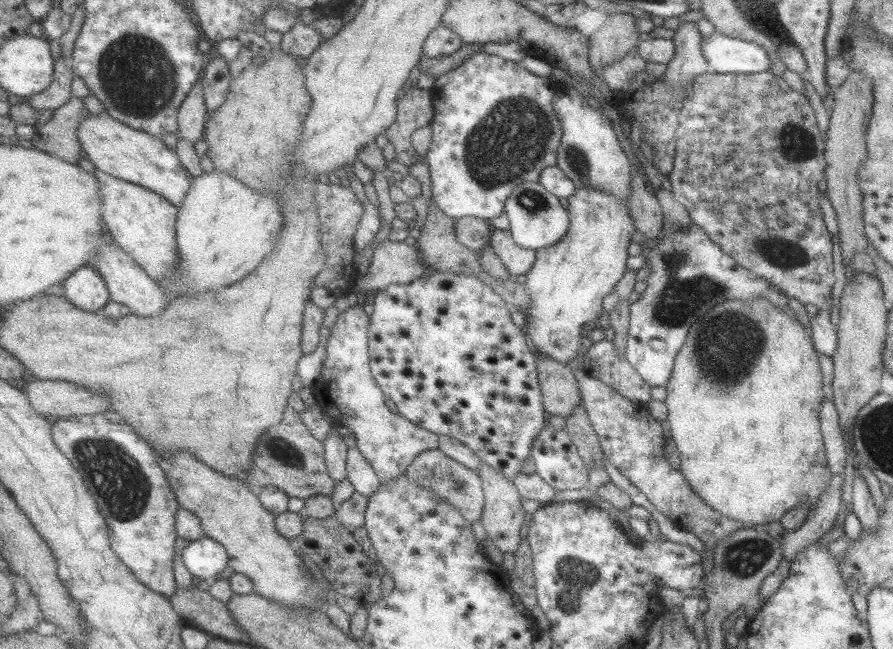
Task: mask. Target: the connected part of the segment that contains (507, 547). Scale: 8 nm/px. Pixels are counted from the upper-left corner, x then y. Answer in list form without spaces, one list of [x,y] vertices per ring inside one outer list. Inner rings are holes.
[[[482,464],[477,473],[482,481],[482,490],[485,492],[485,504],[482,508],[482,516],[478,521],[482,524],[486,536],[493,545],[503,553],[513,554],[521,541],[519,530],[521,530],[523,518],[527,514],[519,503],[520,496],[517,489],[510,479],[505,478],[500,472],[495,472],[486,464]]]

